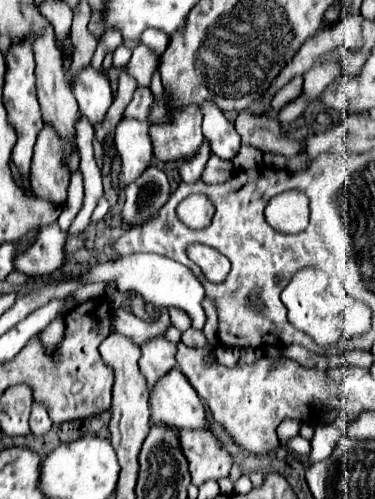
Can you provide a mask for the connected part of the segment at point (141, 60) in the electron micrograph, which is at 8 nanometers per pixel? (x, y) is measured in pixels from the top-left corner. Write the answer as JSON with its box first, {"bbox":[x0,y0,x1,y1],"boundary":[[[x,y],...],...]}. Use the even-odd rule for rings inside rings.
{"bbox":[126,44,156,86],"boundary":[[[138,44],[132,50],[132,58],[126,64],[128,74],[132,78],[136,78],[136,82],[140,86],[150,86],[150,78],[152,78],[154,68],[156,68],[156,56],[144,44]]]}

